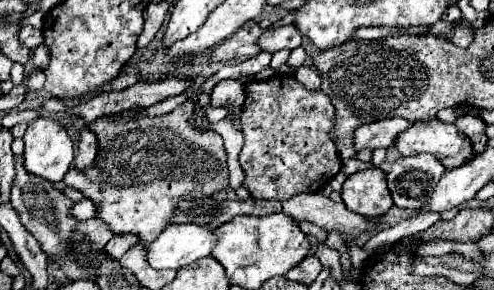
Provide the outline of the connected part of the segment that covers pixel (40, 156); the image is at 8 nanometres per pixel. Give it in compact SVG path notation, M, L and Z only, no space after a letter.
M39 117L29 123L25 135L25 153L23 165L31 175L43 177L51 183L57 183L69 171L75 151L65 129L49 119Z

